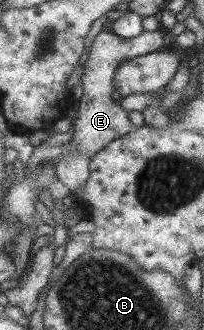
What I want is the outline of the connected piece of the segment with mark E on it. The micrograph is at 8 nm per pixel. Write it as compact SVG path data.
M102 29L94 37L92 45L89 48L89 57L83 64L81 75L82 96L79 99L76 120L74 120L74 132L67 142L68 147L72 147L72 154L66 154L64 158L58 158L54 164L54 173L62 185L65 185L70 193L76 195L76 206L79 207L82 214L82 201L79 199L80 184L84 186L86 178L89 176L89 163L91 157L101 150L107 143L110 143L118 135L130 132L134 126L128 120L128 114L110 98L112 89L112 75L114 71L126 59L138 55L147 55L155 51L162 51L168 47L162 35L157 30L150 32L140 32L132 38L120 38L110 29Z

